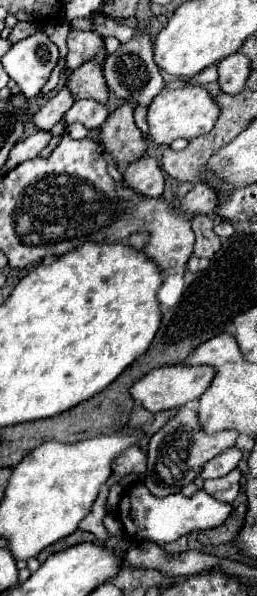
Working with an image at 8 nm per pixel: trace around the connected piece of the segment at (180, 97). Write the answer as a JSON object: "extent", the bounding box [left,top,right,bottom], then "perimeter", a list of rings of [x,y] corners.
{"extent":[148,84,220,144],"perimeter":[[[186,84],[182,88],[162,88],[162,92],[152,100],[148,108],[148,124],[150,124],[148,138],[152,138],[158,144],[170,144],[174,138],[194,138],[204,132],[210,132],[218,116],[220,108],[204,86]]]}

